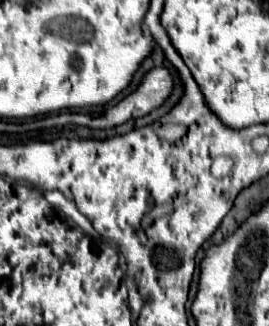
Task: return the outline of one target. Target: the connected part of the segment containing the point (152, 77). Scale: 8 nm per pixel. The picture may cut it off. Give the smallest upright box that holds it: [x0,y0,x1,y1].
[111,68,175,126]

